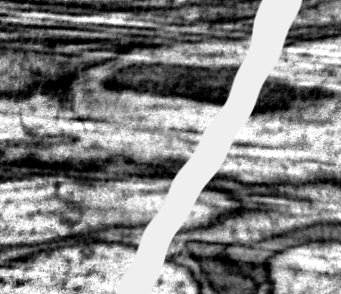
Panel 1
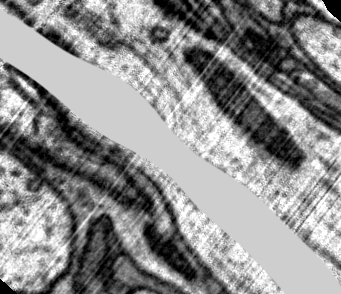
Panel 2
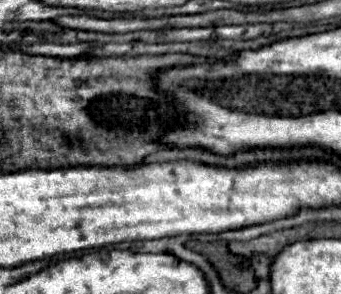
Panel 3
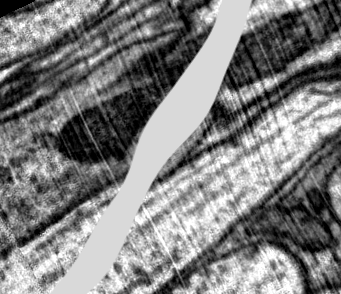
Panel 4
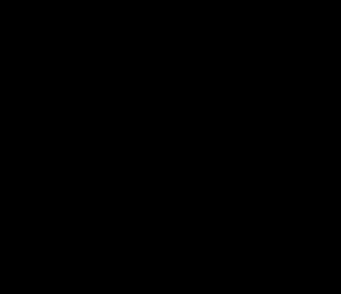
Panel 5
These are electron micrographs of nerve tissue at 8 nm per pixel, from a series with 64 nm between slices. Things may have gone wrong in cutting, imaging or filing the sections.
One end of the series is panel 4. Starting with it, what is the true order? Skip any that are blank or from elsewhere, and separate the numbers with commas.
4, 3, 1, 2

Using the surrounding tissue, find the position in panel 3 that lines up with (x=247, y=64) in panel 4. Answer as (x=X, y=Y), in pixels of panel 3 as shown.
(x=269, y=99)

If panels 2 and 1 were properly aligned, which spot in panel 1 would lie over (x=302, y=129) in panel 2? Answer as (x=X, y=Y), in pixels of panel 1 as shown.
(x=235, y=57)

